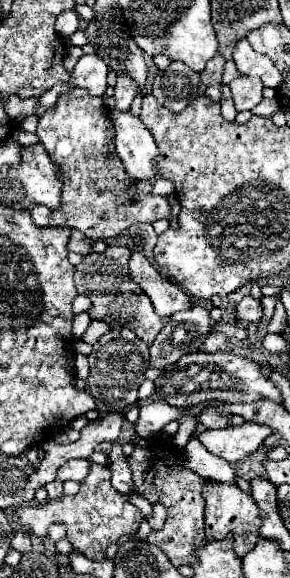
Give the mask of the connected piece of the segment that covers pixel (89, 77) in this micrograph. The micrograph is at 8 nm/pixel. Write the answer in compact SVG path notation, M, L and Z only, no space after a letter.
M84 54L74 66L68 84L84 88L90 96L102 96L108 88L106 84L108 66L96 54Z

